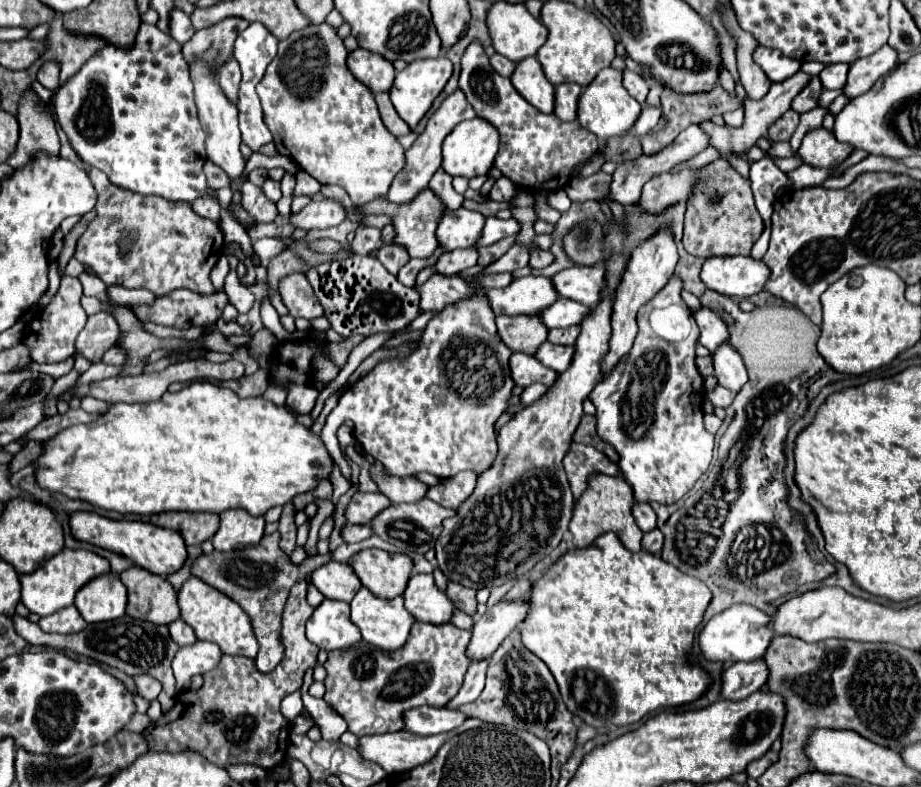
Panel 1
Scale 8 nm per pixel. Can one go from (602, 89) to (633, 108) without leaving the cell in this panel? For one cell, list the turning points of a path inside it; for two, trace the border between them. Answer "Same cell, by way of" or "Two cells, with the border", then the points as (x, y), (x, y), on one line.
Same cell, by way of (618, 118)

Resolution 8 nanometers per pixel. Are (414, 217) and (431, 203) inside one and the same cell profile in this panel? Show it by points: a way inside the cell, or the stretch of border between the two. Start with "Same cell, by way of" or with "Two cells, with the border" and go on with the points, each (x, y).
Same cell, by way of (419, 205)

